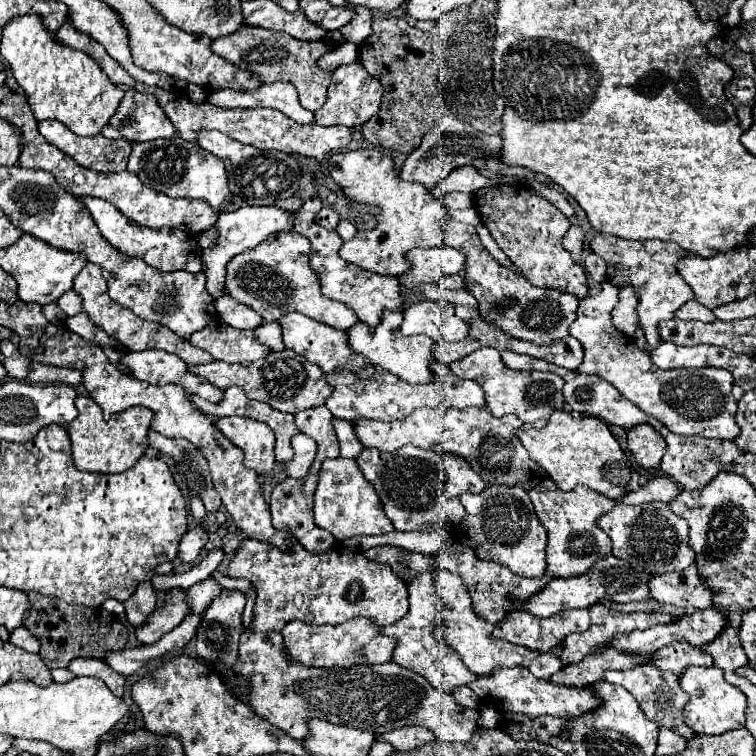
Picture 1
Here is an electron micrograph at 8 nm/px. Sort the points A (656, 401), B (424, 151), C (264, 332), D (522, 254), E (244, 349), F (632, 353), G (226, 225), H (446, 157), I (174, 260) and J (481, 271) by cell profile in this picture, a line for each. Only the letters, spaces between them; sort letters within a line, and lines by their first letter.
A F
B H
C
D
E
G
I
J

